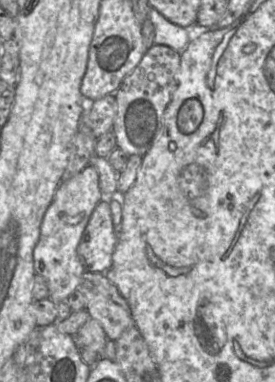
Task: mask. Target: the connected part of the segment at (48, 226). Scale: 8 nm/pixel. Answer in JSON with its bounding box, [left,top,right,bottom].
[33,165,103,304]

